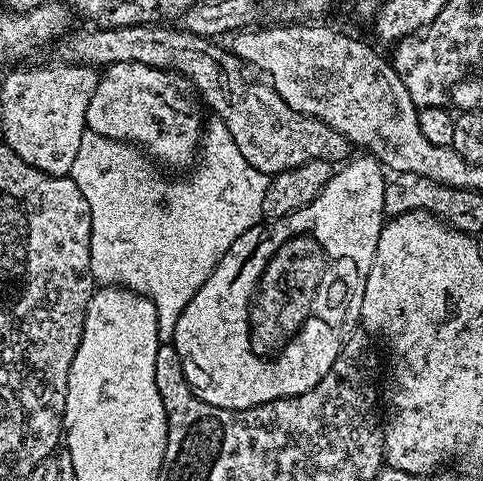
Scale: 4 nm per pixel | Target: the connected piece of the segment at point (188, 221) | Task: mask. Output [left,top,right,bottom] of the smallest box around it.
[69,117,269,343]

